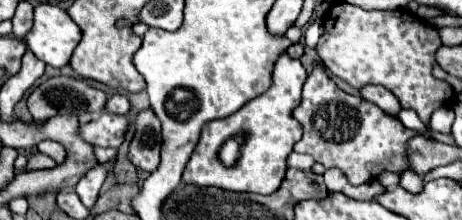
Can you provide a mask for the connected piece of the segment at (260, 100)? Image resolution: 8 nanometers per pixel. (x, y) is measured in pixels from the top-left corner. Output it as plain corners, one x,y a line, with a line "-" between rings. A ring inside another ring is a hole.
282,54
274,66
272,86
264,94
244,104
236,114
212,120
204,126
204,132
184,168
182,180
198,186
220,186
232,192
254,192
254,194
276,192
286,172
286,158
292,152
292,146
302,138
302,128
294,120
292,110
300,104
300,92
304,80
306,80
306,70
300,64
300,60
292,60
286,54
-
232,136
242,138
240,158
234,166
226,168
218,160
218,152
220,146

